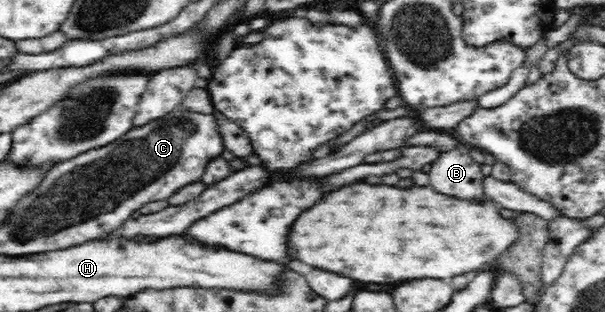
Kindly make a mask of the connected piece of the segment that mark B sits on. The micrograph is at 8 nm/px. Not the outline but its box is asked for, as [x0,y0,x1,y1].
[429,144,483,196]

